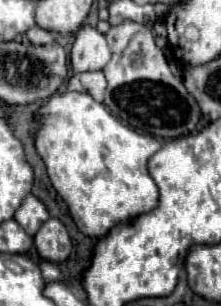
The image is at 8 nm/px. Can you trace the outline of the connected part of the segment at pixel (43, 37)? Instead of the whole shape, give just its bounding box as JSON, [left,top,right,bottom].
[26,27,54,45]

